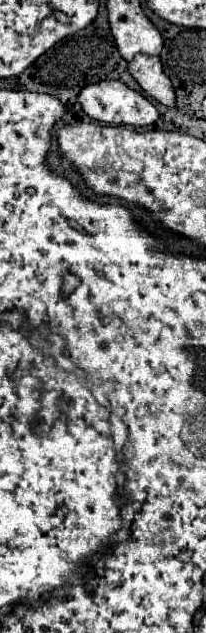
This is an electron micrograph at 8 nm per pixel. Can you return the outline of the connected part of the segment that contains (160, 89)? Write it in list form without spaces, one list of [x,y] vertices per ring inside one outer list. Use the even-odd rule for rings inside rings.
[[[137,54],[133,62],[129,62],[129,72],[149,98],[155,98],[157,102],[175,108],[175,90],[171,80],[163,72],[163,64],[159,56]]]

